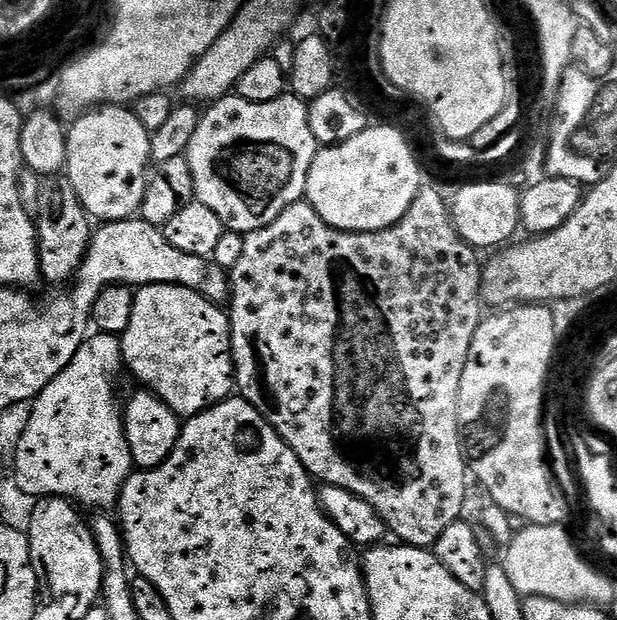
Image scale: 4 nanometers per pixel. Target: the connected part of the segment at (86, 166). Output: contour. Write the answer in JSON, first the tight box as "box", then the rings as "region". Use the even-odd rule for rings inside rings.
{"box":[66,106,152,226],"region":[[[97,106],[77,115],[73,120],[76,121],[67,129],[66,179],[71,184],[74,194],[78,194],[84,211],[93,221],[109,220],[112,223],[109,225],[112,226],[131,221],[135,217],[132,215],[135,212],[137,215],[143,209],[144,200],[148,194],[150,165],[152,164],[152,138],[146,126],[138,122],[135,111],[128,106]]]}

